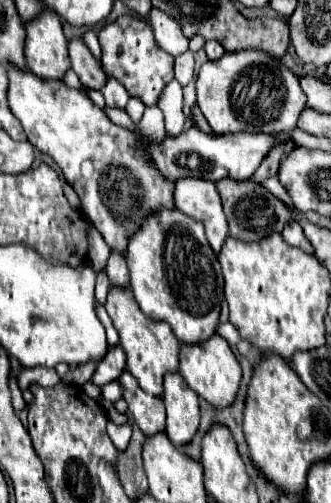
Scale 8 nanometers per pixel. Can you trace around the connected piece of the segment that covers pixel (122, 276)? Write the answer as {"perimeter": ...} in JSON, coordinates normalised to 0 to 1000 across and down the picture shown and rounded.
{"perimeter":[[[338,501],[326,513],[326,529],[320,529],[320,545],[332,557],[332,573],[356,569],[356,573],[387,573],[387,529],[369,505]]]}

